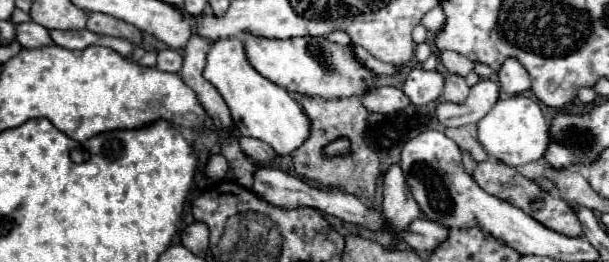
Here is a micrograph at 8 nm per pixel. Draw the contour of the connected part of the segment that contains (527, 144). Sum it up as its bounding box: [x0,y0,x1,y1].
[478,96,548,166]

